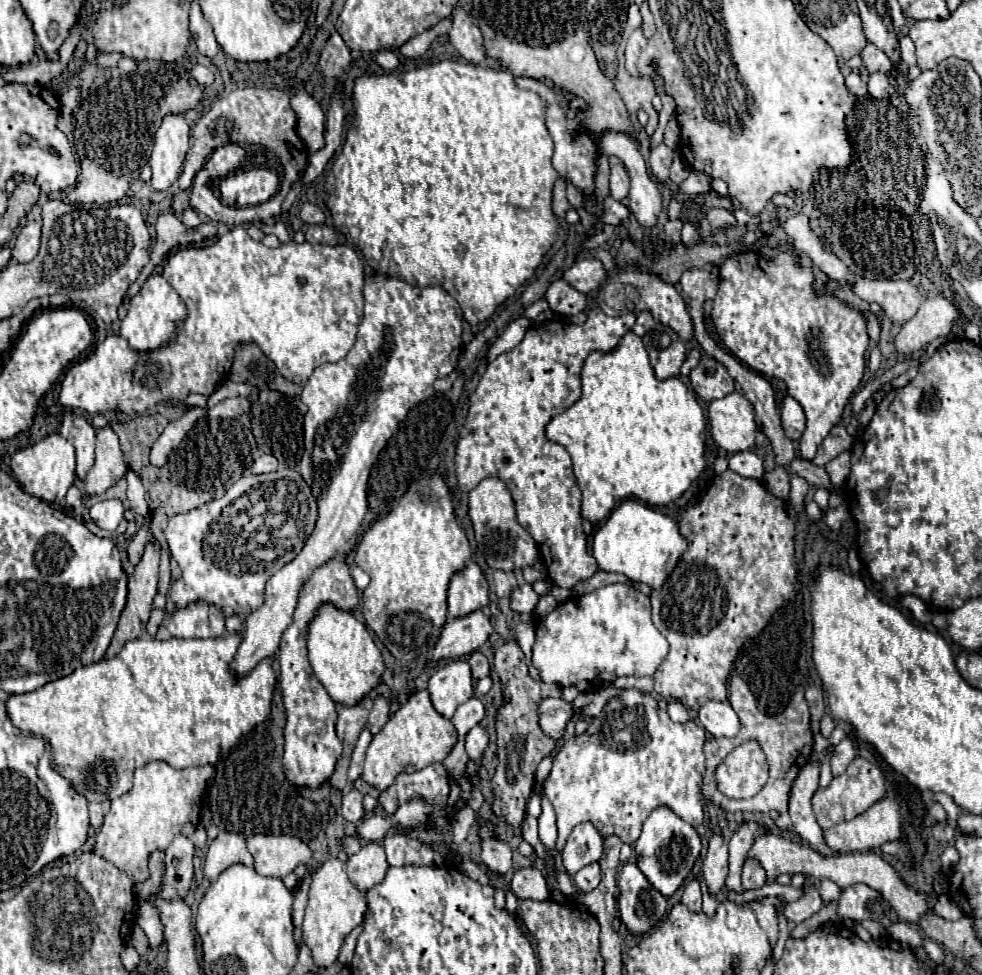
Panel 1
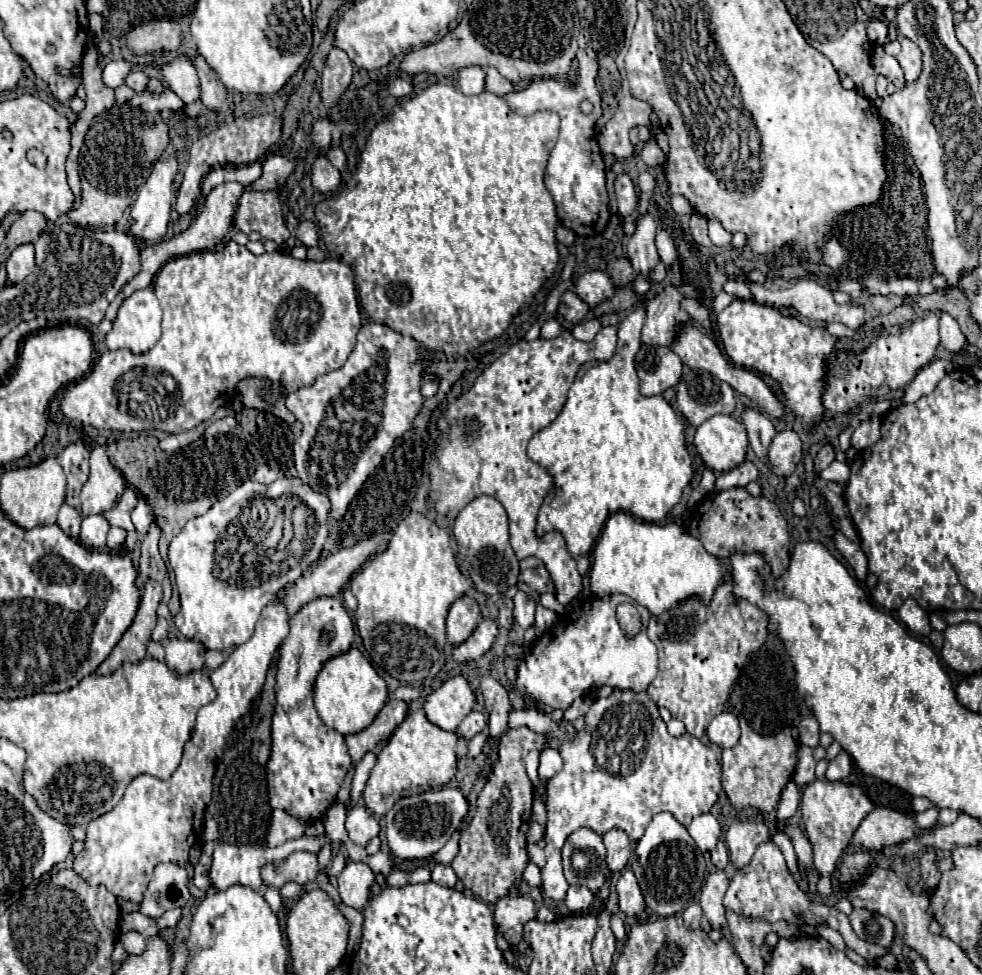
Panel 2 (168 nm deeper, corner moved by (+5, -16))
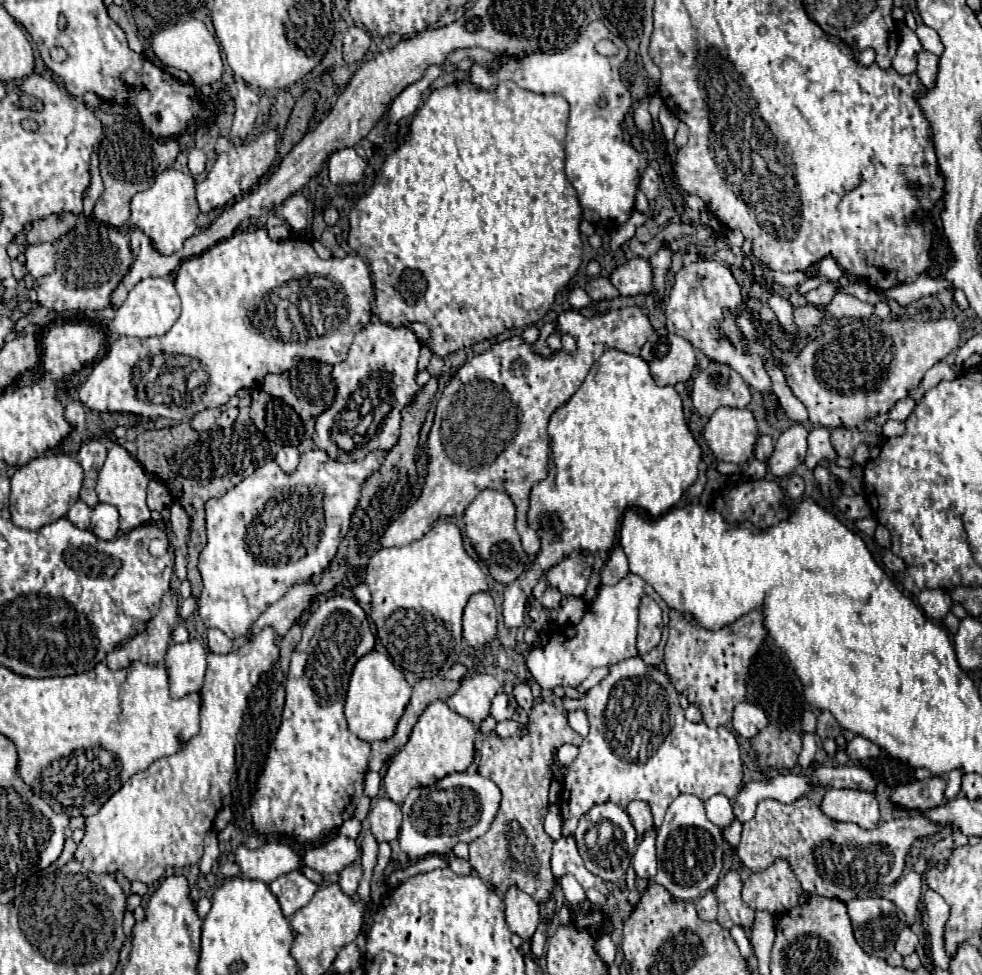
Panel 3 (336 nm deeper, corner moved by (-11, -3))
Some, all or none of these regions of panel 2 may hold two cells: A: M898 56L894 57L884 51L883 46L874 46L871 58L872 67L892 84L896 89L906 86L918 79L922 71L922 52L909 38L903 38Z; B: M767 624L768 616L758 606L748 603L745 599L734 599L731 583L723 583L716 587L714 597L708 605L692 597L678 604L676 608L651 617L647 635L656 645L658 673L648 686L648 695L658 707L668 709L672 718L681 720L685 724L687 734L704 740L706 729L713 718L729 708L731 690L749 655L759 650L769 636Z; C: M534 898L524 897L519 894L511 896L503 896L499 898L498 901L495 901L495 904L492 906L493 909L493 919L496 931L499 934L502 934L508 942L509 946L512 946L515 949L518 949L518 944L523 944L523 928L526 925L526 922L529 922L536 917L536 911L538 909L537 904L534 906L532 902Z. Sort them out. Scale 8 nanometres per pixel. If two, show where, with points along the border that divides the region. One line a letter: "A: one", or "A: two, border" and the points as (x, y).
A: two, border (896, 57), (902, 70), (907, 82)
B: one
C: one

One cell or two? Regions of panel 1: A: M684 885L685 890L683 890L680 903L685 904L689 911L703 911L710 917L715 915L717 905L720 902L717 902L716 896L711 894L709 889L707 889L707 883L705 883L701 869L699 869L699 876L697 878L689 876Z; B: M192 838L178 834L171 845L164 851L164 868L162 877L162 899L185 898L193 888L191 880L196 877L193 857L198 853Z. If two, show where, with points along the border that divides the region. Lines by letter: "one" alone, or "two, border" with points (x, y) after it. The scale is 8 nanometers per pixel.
A: two, border (696, 878), (701, 891), (702, 910)
B: one

